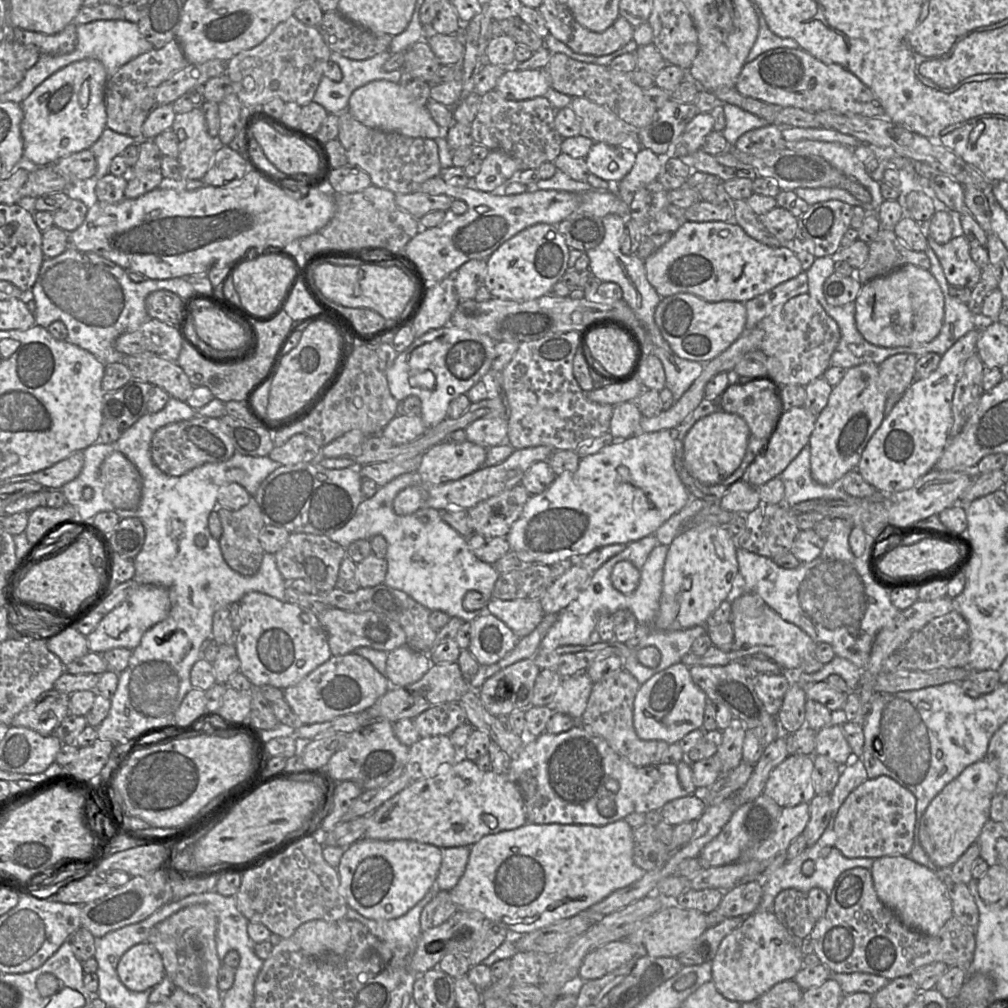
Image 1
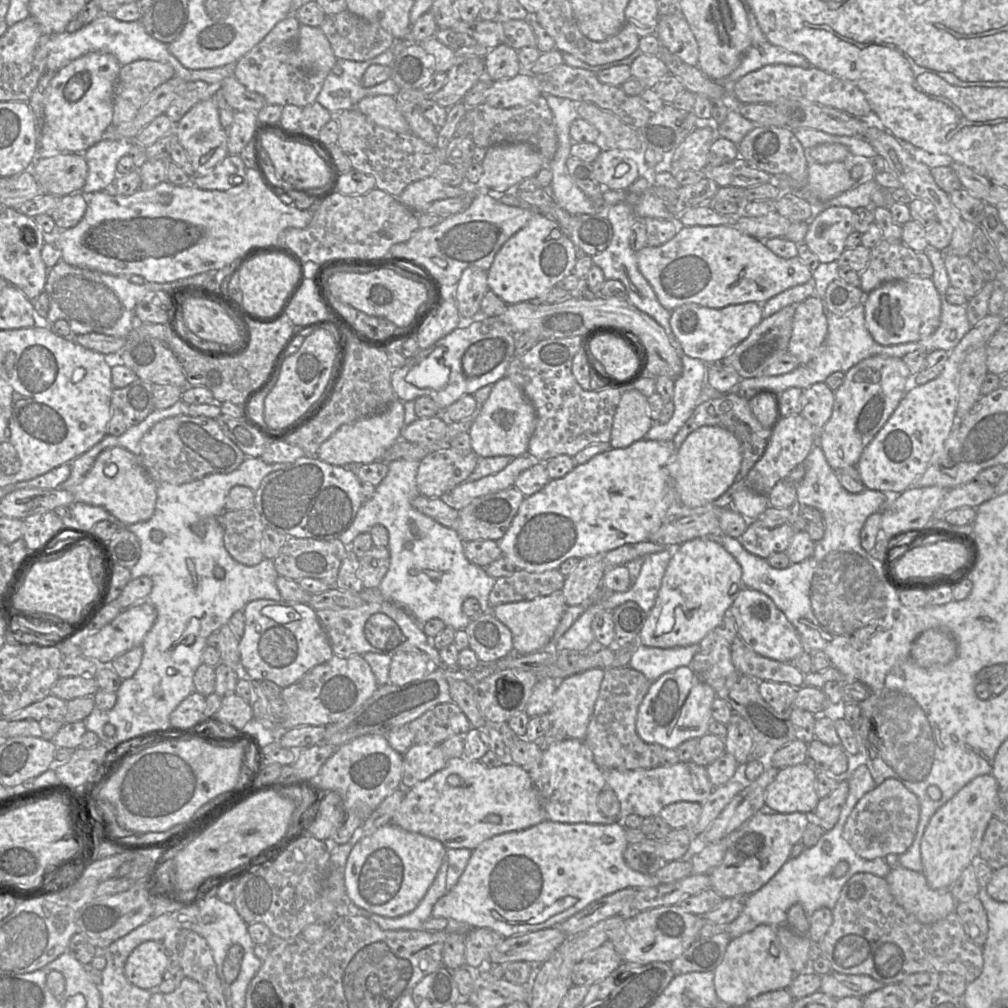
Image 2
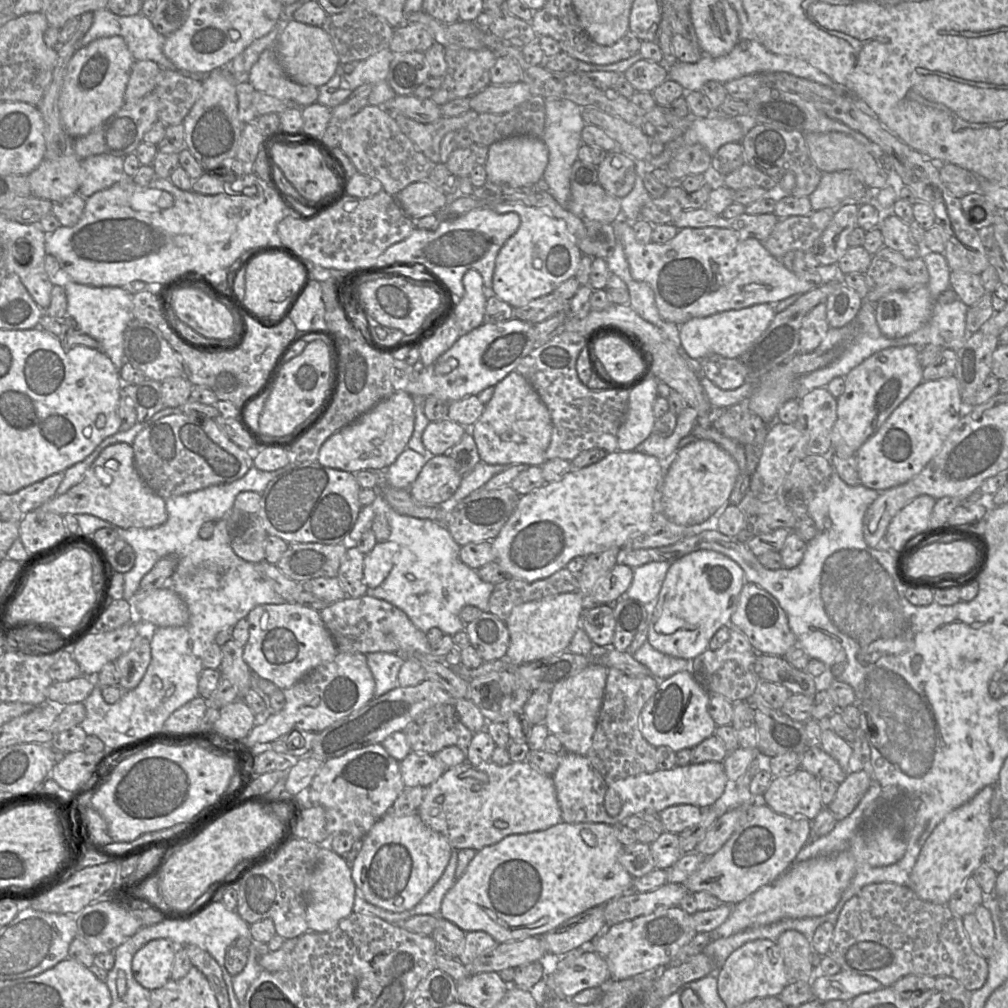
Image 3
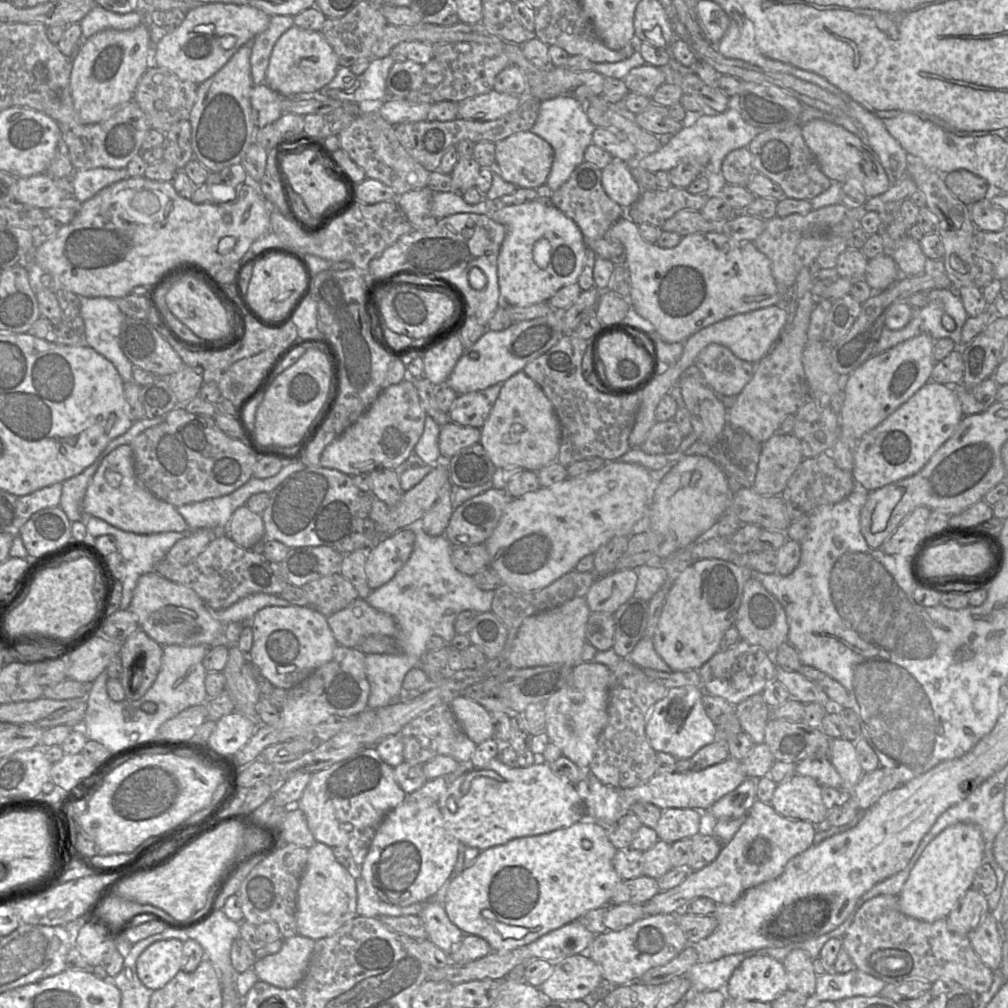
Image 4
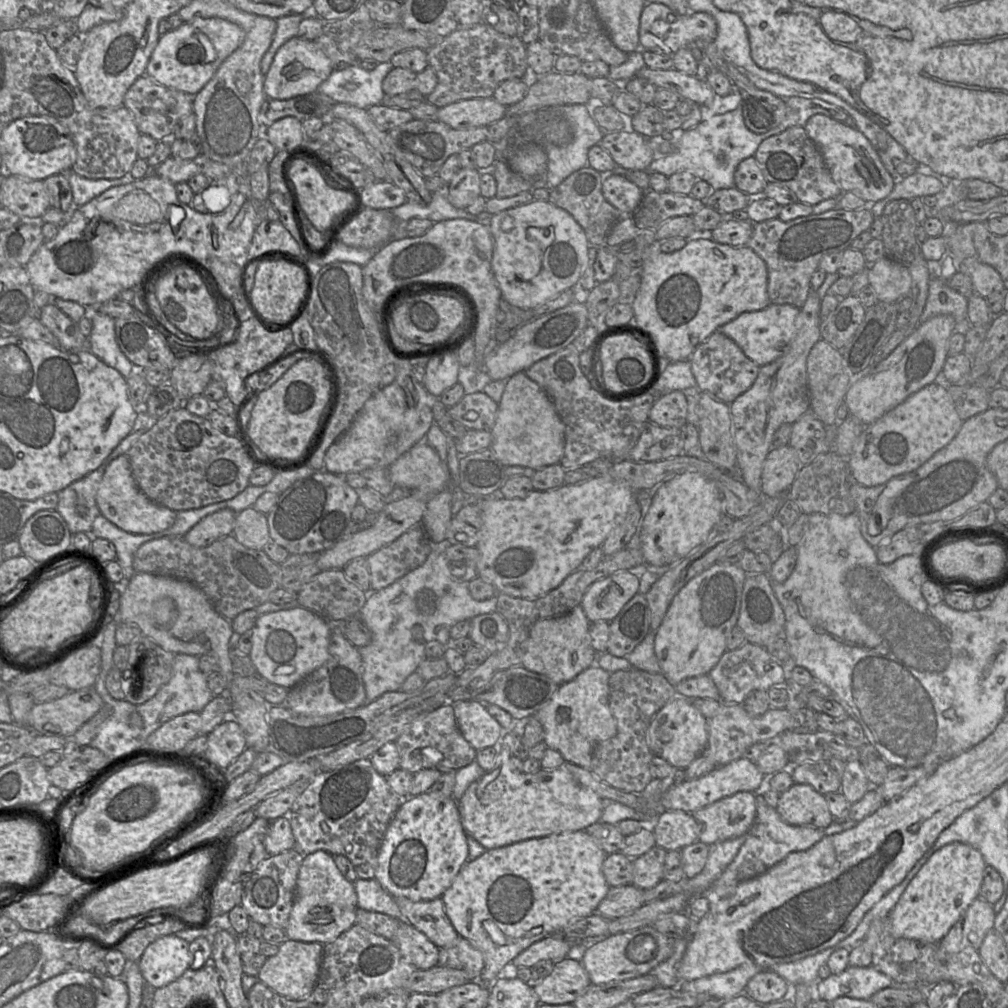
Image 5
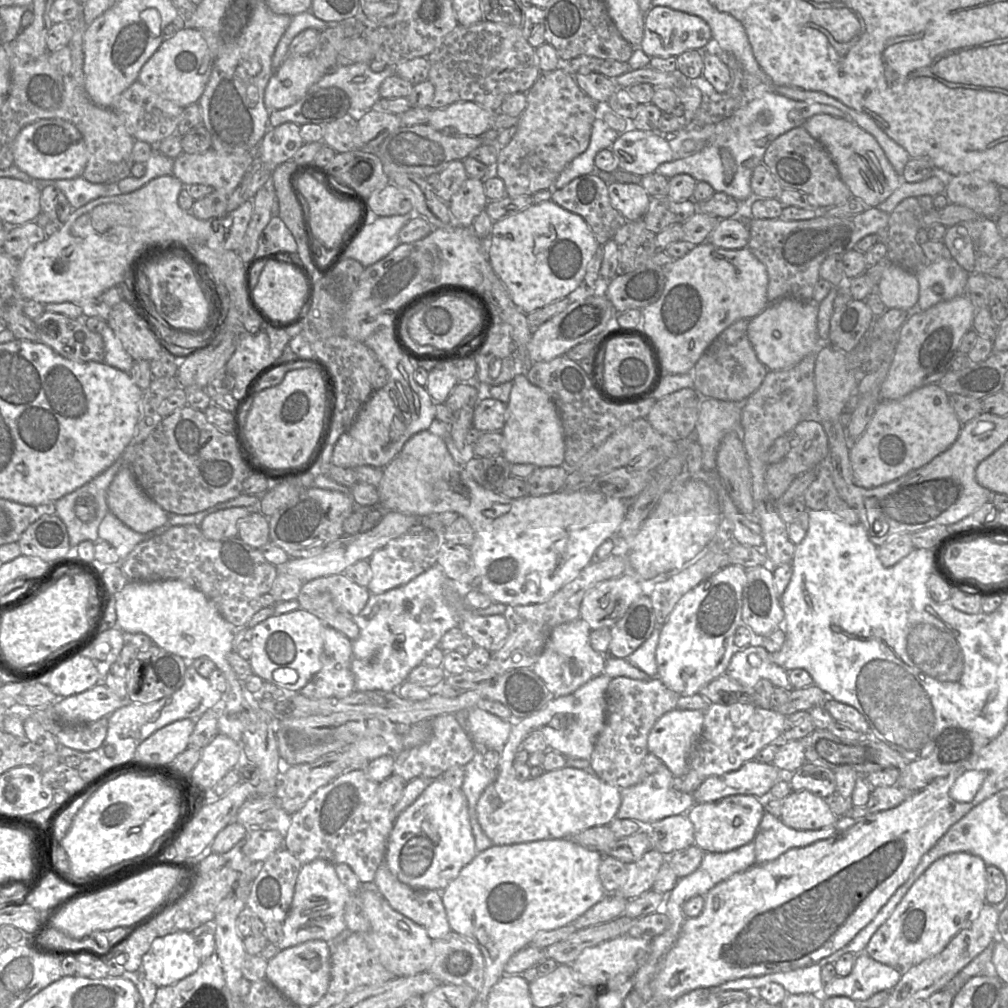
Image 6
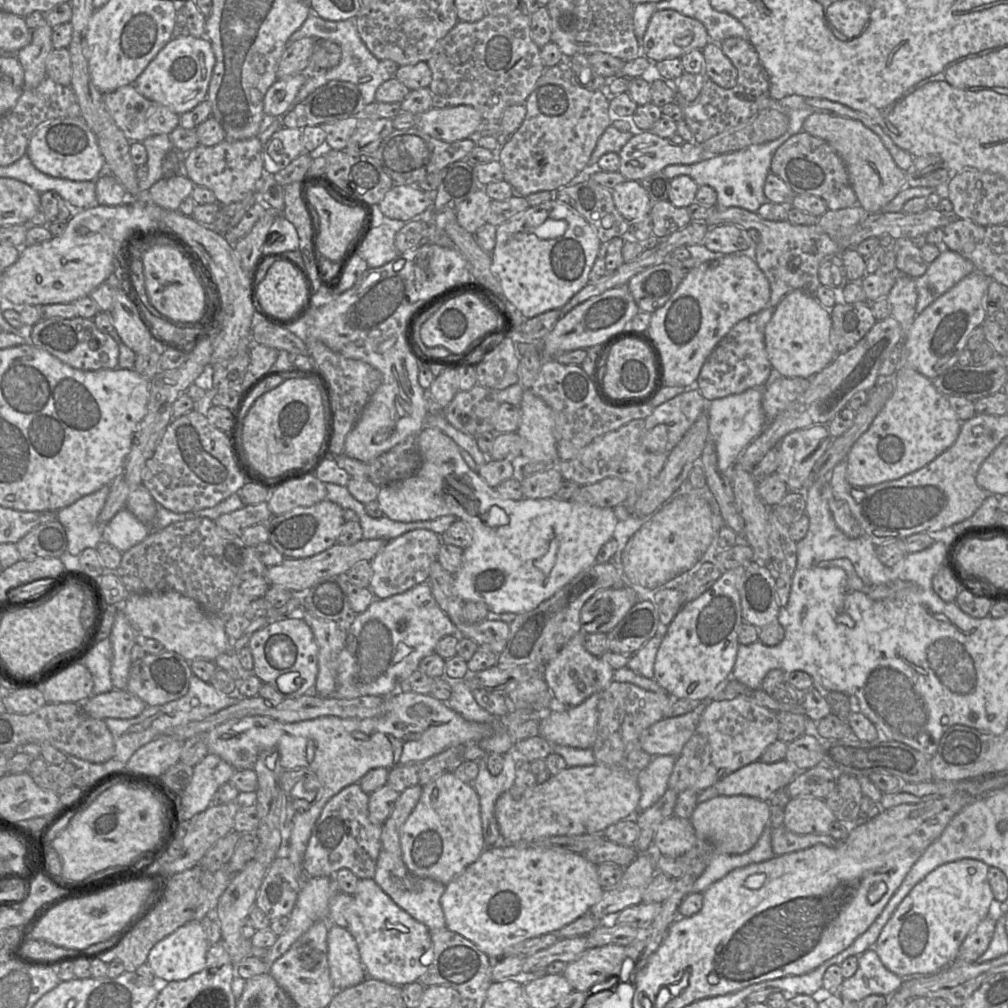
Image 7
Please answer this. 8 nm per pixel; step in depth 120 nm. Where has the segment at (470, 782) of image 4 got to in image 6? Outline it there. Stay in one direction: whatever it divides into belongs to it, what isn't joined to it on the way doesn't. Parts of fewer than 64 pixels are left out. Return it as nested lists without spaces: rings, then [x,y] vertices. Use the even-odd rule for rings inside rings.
[[[532,719],[513,724],[500,750],[497,777],[483,791],[476,806],[477,819],[483,832],[494,845],[505,845],[572,838],[591,827],[609,825],[616,818],[621,804],[620,789],[604,782],[590,770],[566,765],[546,771],[536,778],[516,778],[513,770],[515,754],[532,728]]]

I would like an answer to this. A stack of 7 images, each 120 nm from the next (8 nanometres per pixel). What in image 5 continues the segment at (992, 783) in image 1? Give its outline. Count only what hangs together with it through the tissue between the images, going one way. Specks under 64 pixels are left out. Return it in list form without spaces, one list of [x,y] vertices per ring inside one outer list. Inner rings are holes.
[[[950,843],[934,852],[910,881],[890,912],[891,934],[896,938],[906,938],[921,943],[939,943],[963,912],[979,897],[986,865],[981,852],[966,843]]]

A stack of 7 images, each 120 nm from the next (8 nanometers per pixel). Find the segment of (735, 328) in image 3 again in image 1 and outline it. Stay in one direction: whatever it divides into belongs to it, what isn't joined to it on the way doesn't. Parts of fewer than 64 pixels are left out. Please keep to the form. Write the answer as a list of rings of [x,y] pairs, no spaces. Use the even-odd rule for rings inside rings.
[[[689,293],[662,298],[654,313],[655,323],[671,350],[680,358],[703,365],[728,349],[744,333],[746,319],[744,303],[707,302]]]

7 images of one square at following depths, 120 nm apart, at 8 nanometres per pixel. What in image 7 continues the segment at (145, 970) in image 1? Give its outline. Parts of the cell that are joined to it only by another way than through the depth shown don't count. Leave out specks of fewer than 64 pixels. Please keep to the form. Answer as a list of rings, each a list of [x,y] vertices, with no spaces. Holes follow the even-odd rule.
[[[190,921],[155,944],[147,963],[164,981],[185,980],[204,969],[210,946],[201,922]]]

